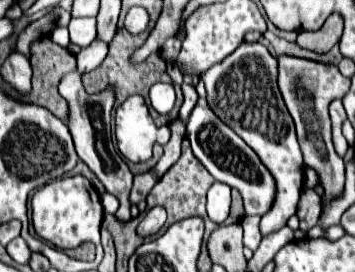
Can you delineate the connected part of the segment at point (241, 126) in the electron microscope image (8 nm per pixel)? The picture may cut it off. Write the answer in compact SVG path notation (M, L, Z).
M245 41L227 59L203 73L201 81L205 83L207 103L215 115L227 123L245 143L249 143L255 153L259 153L261 161L277 181L275 203L271 211L261 217L261 235L267 237L267 233L285 227L287 219L297 211L305 177L305 163L295 135L295 125L277 87L277 59L265 45L257 41Z

